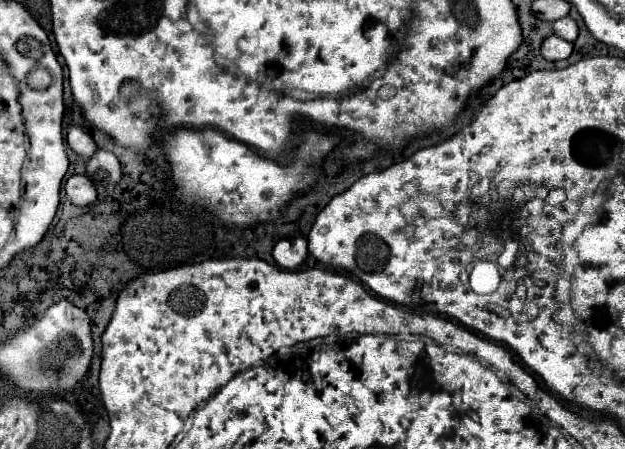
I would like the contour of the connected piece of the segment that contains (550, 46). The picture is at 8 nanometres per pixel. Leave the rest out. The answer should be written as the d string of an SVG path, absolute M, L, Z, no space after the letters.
M549 36L543 46L541 46L541 54L547 58L547 60L563 60L563 58L569 58L573 50L573 44L559 38L559 36Z

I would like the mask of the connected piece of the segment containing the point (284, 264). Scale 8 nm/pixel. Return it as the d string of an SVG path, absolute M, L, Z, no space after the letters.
M283 238L273 248L273 258L281 268L295 270L303 264L307 256L307 240L305 238Z

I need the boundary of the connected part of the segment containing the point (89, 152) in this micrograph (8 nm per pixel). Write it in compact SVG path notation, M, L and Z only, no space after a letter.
M69 126L67 144L77 156L83 156L83 158L89 158L89 156L93 156L93 152L97 152L97 146L95 146L91 134L79 126Z

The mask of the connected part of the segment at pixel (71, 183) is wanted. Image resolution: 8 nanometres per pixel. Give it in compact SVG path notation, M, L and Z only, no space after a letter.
M73 174L65 182L65 194L77 206L87 206L87 204L95 202L95 198L97 198L97 192L95 192L95 186L91 184L91 180L81 174Z

